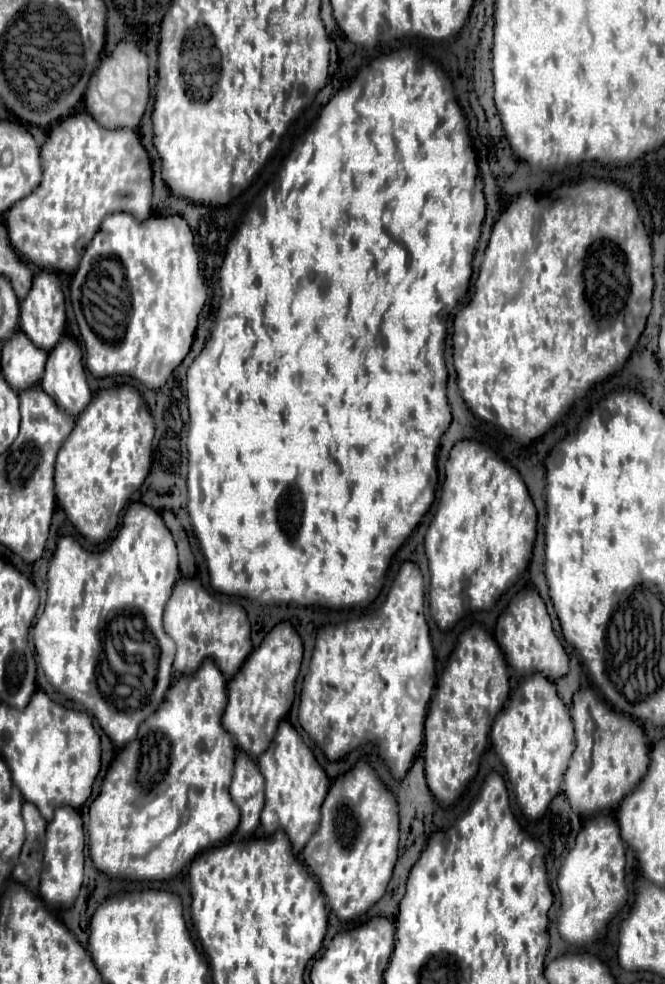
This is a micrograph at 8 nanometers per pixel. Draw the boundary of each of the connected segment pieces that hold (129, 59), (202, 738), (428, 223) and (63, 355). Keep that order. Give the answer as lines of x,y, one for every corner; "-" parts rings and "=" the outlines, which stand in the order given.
121,42
111,56
103,56
99,68
95,70
87,94
85,110
93,116
97,124
107,130
131,128
135,130
141,122
149,100
149,58
143,54
135,42
=
203,662
203,670
195,678
177,676
163,706
141,724
137,738
117,754
101,784
99,796
89,808
89,854
101,874
111,880
125,878
131,882
169,880
181,874
197,854
227,842
235,834
239,808
231,802
229,786
237,752
231,736
221,726
225,704
227,682
223,674
215,670
215,662
=
411,48
395,50
387,56
373,60
371,66
363,68
359,72
359,76
347,88
339,90
329,100
329,104
321,110
315,126
295,144
293,152
285,158
277,184
275,186
271,184
267,188
267,192
261,194
259,206
253,208
245,216
237,234
231,238
231,242
227,246
227,254
225,254
225,260
223,260
223,266
219,272
223,298
219,304
217,320
215,320
215,326
211,330
211,338
205,344
203,352
195,358
195,362
187,370
187,402
189,402
189,438
187,438
187,450
189,450
189,474
187,474
189,494
187,494
187,500
189,502
187,502
187,510
189,510
191,526
193,526
193,532
197,536
199,548
207,560
211,586
217,592
229,594
229,596
231,594
245,596
249,600
257,600
263,606
267,606
267,604
291,604
293,602
301,608
323,606
327,610
345,610
345,608
357,608
357,606
365,608
377,598
377,594
383,588
385,574
389,570
389,564
395,556
395,552
403,546
403,542
409,538
409,534
421,522
423,514
429,510
429,506
435,498
435,484
437,484
435,456
437,456
439,440
451,422
451,412
449,412
449,404
447,404
447,386
445,386
447,384
447,368
445,368
445,360
443,360
445,334
447,334
445,322
447,322
453,306
457,304
457,300
467,292
469,278
471,278
471,262
473,262
473,254
475,254
475,248
477,248
477,242
481,236
483,218
485,218
483,182
477,174
475,152
471,148
471,140
467,134
467,124
465,124
463,112
461,112
461,108
453,96
453,86
451,86
449,78
441,72
441,68
437,68
433,62
419,56
=
63,338
63,342
55,346
55,354
49,354
41,388
65,414
73,418
79,416
91,402
81,348
75,340

